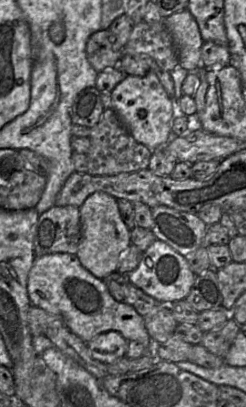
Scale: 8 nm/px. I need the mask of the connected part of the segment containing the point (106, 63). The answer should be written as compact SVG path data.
M100 30L90 36L86 45L87 60L98 72L115 68L123 56L109 30Z

